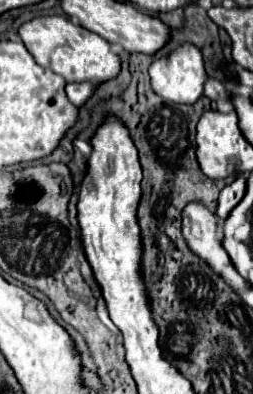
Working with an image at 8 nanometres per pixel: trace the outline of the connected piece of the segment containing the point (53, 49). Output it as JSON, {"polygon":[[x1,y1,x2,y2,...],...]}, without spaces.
{"polygon":[[39,17,29,23,23,23,19,29,19,37,41,67,63,75,67,83,89,81,99,85,109,79,115,79,121,73,121,57,111,51,109,43,81,25,73,25,65,17]]}

